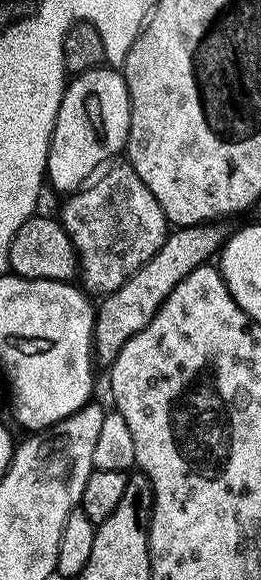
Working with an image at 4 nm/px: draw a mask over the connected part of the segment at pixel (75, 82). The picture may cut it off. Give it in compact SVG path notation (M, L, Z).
M95 68L73 75L67 81L60 112L54 121L54 135L46 161L49 185L51 182L62 196L82 189L95 171L114 160L109 158L125 151L129 131L130 97L125 77L119 71L117 74L114 68Z

